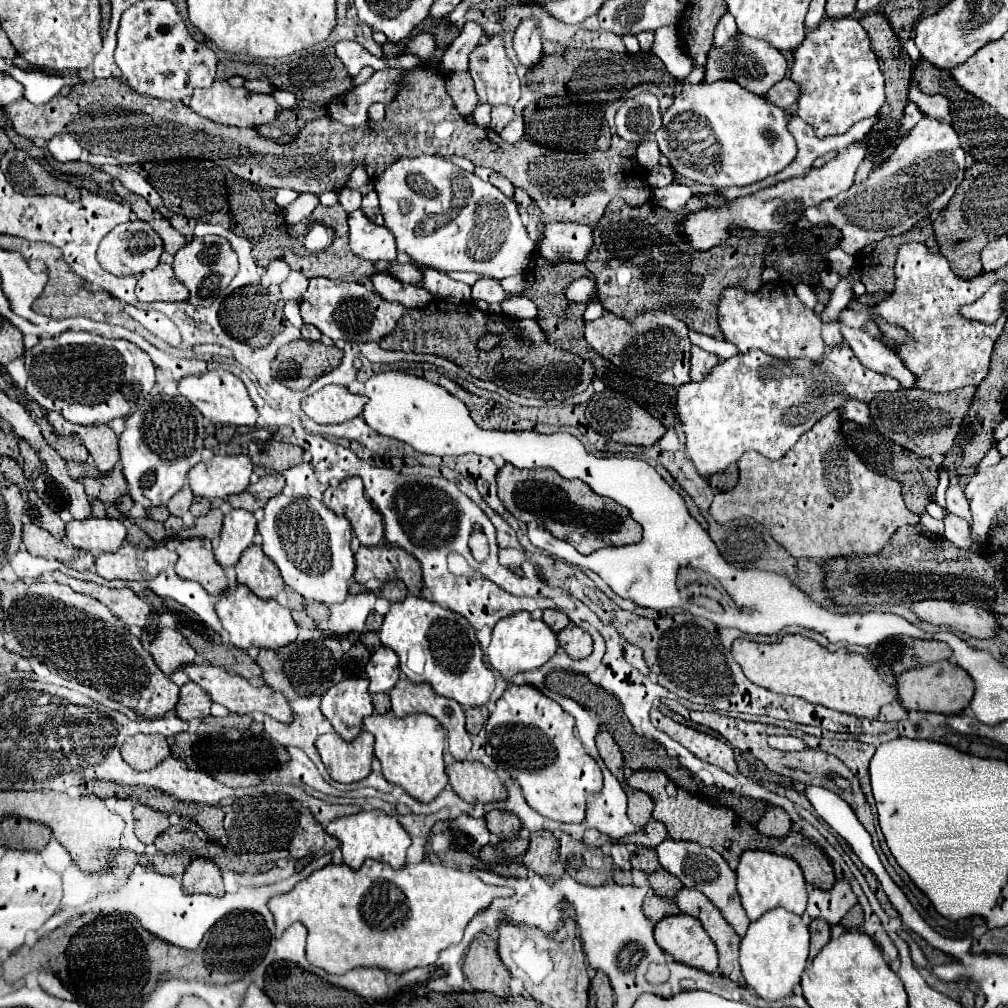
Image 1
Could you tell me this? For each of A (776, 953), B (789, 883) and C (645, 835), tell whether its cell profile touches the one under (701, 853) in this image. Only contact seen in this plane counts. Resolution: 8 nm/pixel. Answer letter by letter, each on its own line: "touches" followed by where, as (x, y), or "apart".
A: touches (746, 930)
B: touches (740, 898)
C: touches (660, 842)

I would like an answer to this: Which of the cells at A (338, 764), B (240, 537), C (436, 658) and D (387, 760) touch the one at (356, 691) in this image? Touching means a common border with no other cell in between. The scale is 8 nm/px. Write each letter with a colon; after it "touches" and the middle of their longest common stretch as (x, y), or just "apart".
A: touches (343, 738)
B: apart
C: apart
D: touches (365, 717)

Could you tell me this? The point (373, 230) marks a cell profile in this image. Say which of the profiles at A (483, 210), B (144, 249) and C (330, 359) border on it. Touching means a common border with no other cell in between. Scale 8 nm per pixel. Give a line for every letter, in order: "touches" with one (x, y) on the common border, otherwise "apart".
A: touches (392, 235)
B: apart
C: apart

